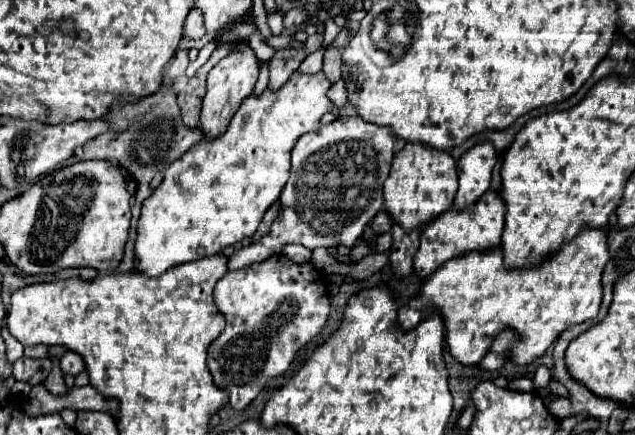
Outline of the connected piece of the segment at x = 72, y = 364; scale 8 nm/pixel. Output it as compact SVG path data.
M66 352L60 360L60 368L64 374L72 374L78 376L80 372L86 370L86 362L82 360L82 356L78 356L76 352Z

